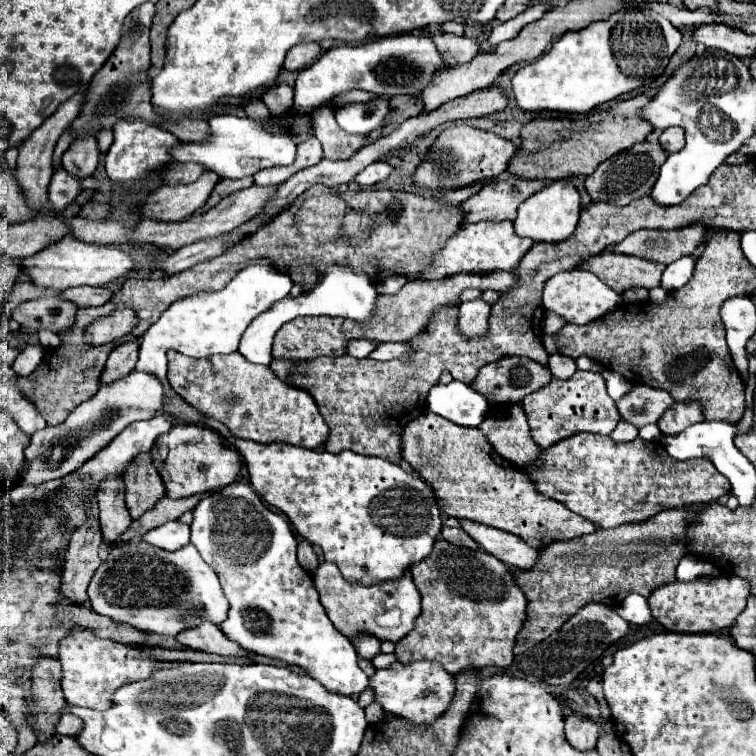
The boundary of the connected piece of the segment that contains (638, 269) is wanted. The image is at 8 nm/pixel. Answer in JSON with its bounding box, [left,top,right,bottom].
[580,249,664,295]

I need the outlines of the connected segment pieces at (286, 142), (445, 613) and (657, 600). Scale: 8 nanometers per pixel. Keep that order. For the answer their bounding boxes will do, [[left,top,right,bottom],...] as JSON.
[[174,115,296,179],[396,539,526,675],[648,575,750,633]]

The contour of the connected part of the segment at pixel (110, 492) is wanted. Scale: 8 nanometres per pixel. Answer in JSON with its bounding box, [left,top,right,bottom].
[98,477,132,543]

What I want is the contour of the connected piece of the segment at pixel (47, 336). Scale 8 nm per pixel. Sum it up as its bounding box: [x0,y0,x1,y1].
[38,329,60,349]

